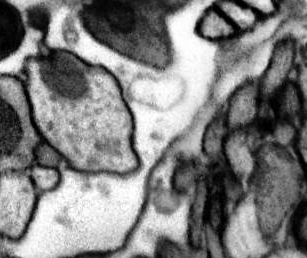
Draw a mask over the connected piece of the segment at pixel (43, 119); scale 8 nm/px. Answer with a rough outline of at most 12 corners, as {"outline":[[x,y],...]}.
{"outline":[[28,60],[38,132],[74,170],[138,168],[110,72]]}

